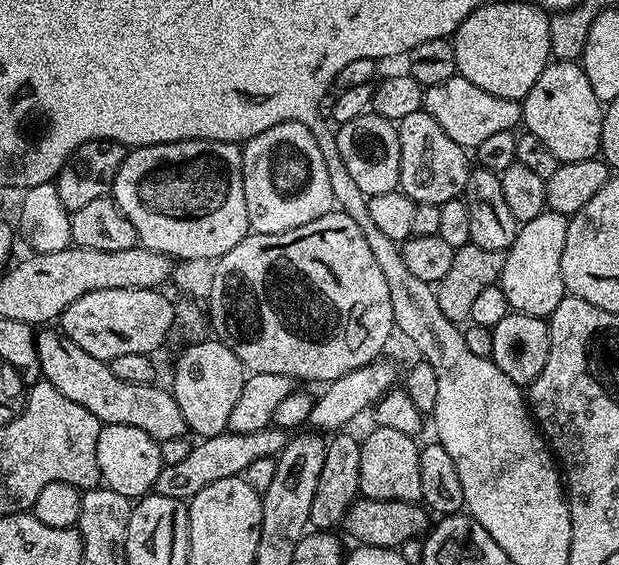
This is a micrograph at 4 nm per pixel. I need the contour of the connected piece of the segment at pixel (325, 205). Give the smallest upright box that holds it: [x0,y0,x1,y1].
[242,122,334,233]

